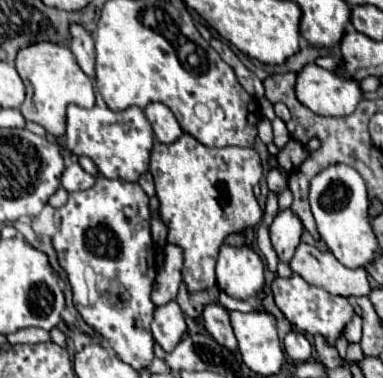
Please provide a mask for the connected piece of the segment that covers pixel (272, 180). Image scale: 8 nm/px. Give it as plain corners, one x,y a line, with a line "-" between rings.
271,169
267,175
267,185
273,193
281,193
287,189
287,173
283,169

